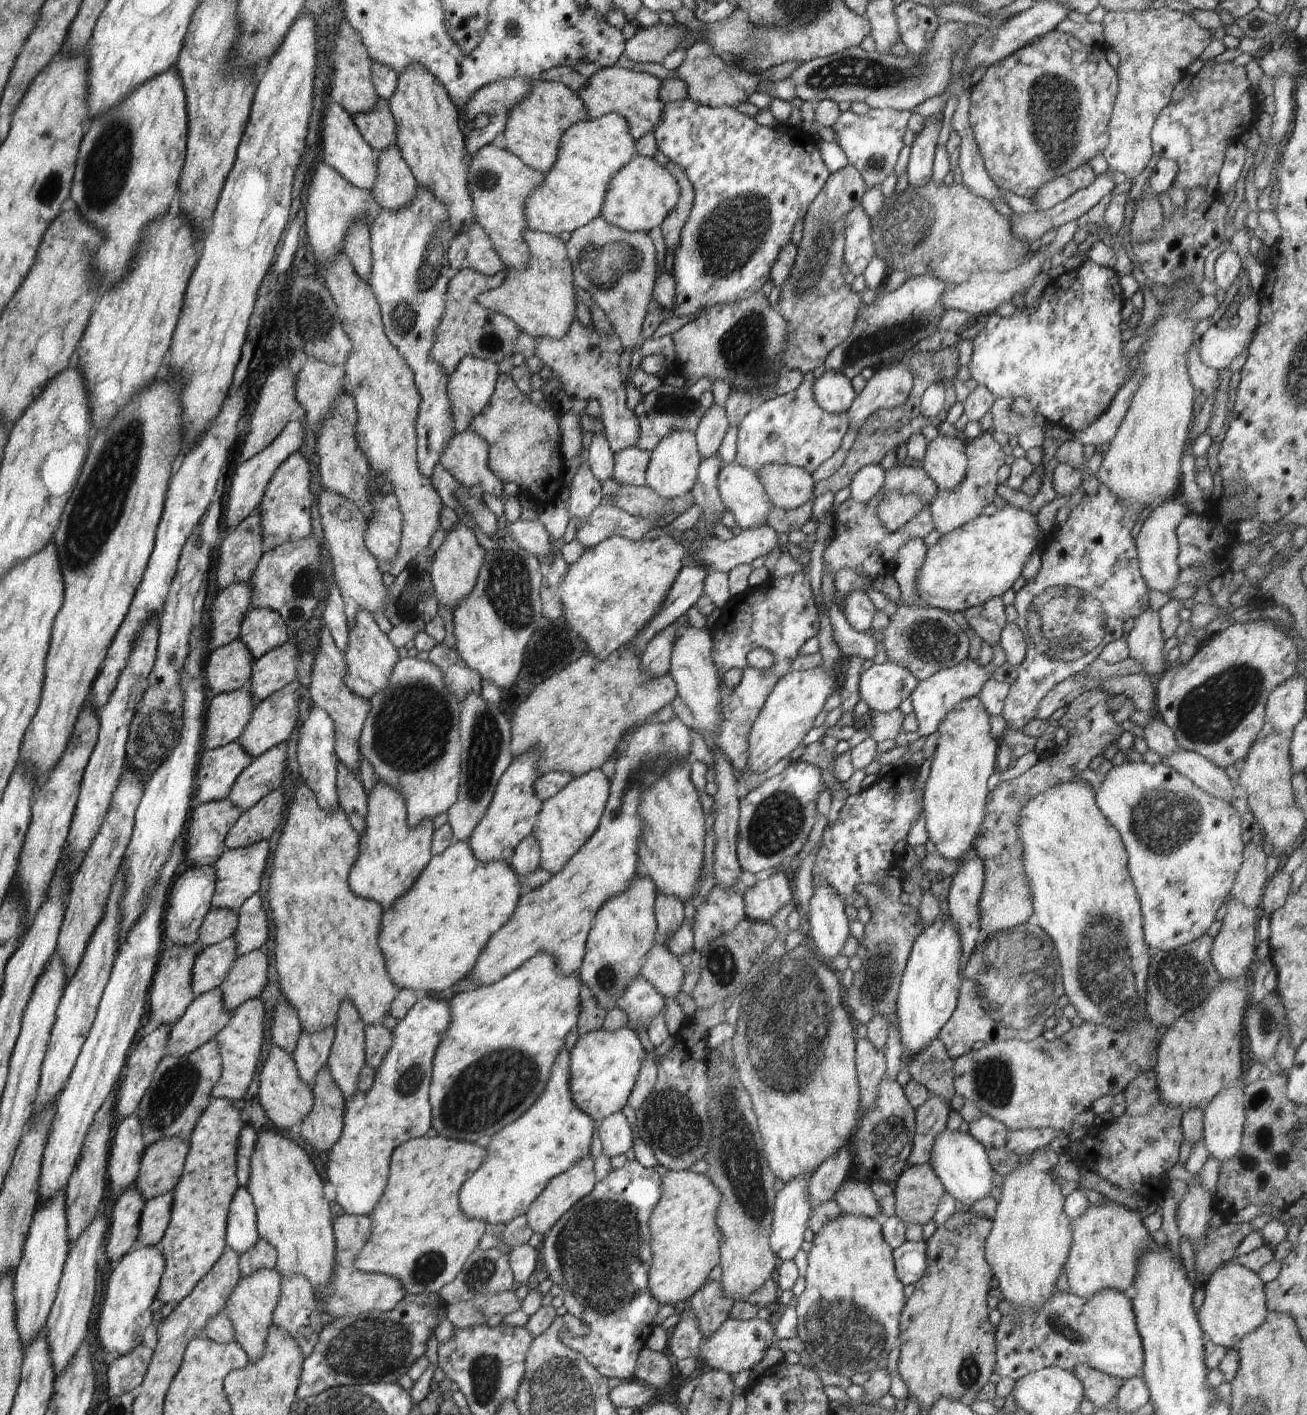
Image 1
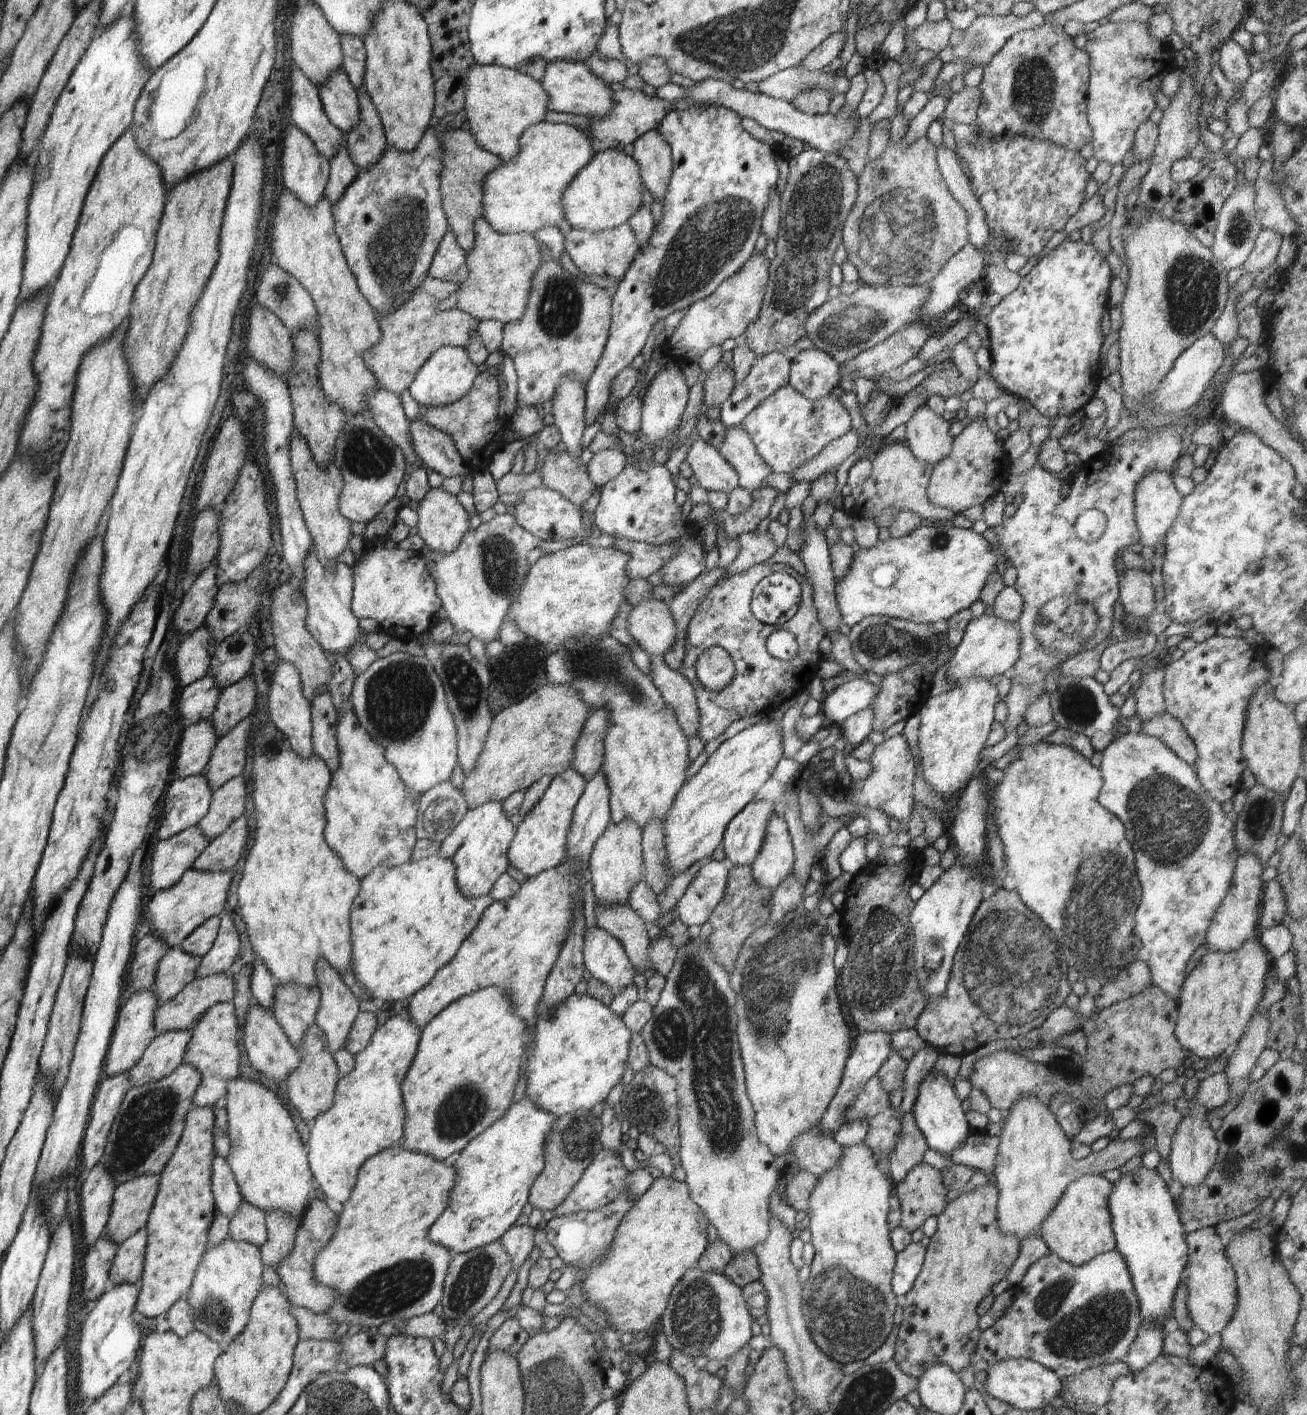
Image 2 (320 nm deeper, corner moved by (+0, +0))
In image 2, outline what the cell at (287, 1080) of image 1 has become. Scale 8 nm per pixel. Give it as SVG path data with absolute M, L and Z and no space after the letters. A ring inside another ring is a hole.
M250 1005L247 1010L246 1022L242 1028L241 1044L250 1064L262 1072L266 1078L274 1080L275 1087L278 1082L285 1080L288 1073L294 1070L301 1062L295 1046L289 1041L278 1021L265 1008L260 1005Z

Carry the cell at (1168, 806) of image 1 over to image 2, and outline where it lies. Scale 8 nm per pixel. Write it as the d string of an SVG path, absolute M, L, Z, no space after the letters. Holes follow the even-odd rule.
M1143 731L1118 735L1103 750L1100 769L1103 785L1098 802L1122 821L1126 838L1134 849L1137 877L1142 887L1140 906L1134 915L1133 937L1148 948L1150 956L1145 963L1149 966L1152 984L1177 1002L1187 975L1186 962L1194 950L1204 944L1209 922L1232 882L1237 859L1235 815L1223 812L1221 804L1203 789L1194 768L1180 760L1160 739Z

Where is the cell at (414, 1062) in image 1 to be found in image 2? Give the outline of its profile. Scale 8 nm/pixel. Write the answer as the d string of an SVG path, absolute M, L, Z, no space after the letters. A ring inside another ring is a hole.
M404 1013L378 1027L366 1048L355 1055L354 1068L339 1078L332 1106L314 1119L306 1143L307 1157L317 1186L328 1198L345 1203L359 1166L401 1139L405 1119L401 1084L414 1060L421 1030Z

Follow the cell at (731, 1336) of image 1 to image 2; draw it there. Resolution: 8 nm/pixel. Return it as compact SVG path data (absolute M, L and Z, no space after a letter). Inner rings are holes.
M698 1264L687 1270L687 1273L675 1284L661 1317L662 1332L666 1335L670 1346L692 1358L705 1356L709 1360L719 1360L724 1364L724 1360L738 1352L745 1344L749 1344L749 1340L753 1337L751 1329L753 1318L746 1306L742 1289L724 1273L704 1272Z

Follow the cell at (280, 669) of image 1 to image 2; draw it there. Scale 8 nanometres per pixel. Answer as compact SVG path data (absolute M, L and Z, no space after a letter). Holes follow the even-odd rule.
M252 675L220 690L214 712L210 718L217 738L228 734L241 720L254 712L256 685Z

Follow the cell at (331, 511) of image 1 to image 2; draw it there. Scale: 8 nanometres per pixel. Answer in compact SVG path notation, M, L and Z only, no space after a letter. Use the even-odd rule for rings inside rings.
M294 428L288 443L291 469L296 483L296 498L301 508L303 519L311 534L316 558L323 565L331 569L336 564L336 558L344 552L351 538L350 521L339 511L339 494L343 487L343 480L339 467L333 462L321 467L313 457L306 441Z

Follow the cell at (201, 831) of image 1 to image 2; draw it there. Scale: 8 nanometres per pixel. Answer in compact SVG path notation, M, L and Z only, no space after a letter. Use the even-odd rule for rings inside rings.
M196 827L166 840L159 840L152 852L150 886L156 891L172 888L208 846L210 841Z

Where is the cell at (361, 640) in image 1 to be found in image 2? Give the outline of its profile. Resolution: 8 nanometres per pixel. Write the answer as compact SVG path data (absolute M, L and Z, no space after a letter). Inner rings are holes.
M314 550L306 553L303 560L303 579L295 583L304 595L307 604L306 630L316 639L322 650L343 655L362 631L359 618L352 612L353 572L344 563L336 562L331 569L326 568L316 558Z

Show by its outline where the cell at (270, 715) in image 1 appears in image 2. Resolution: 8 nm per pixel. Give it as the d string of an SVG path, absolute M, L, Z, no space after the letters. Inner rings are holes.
M251 716L241 720L232 730L217 740L209 761L203 770L211 791L218 790L225 782L242 775L246 758L246 746L250 733Z

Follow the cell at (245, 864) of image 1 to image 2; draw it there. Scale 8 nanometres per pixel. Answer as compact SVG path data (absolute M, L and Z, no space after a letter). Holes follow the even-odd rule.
M193 868L186 870L172 888L156 891L147 902L144 910L142 910L142 915L146 918L146 924L148 924L150 932L155 933L169 947L179 947L180 943L205 920L212 917L220 917L226 904L226 896L228 896L228 887L231 880L232 870L220 872L195 871Z

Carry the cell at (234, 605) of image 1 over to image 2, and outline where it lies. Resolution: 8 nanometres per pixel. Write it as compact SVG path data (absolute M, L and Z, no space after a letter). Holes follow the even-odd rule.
M204 626L184 638L174 658L175 679L180 690L209 674L215 640Z

